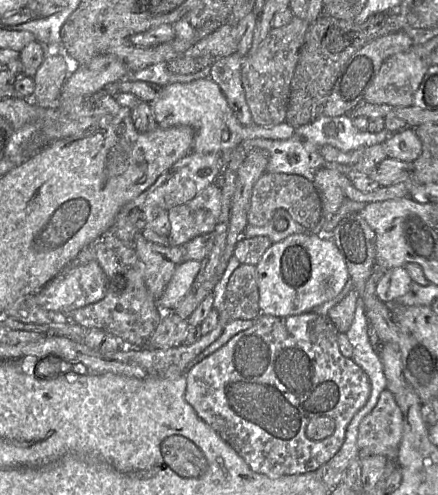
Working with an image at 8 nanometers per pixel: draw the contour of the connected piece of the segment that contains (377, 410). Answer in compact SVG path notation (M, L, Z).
M386 388L380 393L374 409L360 422L358 457L383 455L391 459L396 455L402 435L402 411L395 396Z

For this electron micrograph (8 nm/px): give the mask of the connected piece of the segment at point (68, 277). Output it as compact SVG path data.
M97 261L65 267L36 293L36 303L43 309L67 314L101 300L107 292L106 276Z

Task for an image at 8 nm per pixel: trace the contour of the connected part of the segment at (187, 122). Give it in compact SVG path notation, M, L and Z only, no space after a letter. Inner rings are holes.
M210 78L162 87L157 98L148 104L151 105L158 127L190 126L194 129L193 153L220 153L222 150L234 149L243 142L254 138L286 140L295 132L295 128L287 121L271 127L255 124L243 126L233 115L219 86Z

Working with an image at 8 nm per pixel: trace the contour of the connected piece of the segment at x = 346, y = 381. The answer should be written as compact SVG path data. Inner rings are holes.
M312 312L285 317L261 314L255 319L252 327L234 335L227 343L185 372L187 380L185 400L193 407L197 415L204 422L211 426L236 450L254 472L271 478L278 478L316 471L331 460L340 450L345 441L346 429L349 422L364 407L371 393L371 384L367 374L352 358L345 357L341 353L338 344L338 335L339 331L327 315L319 315ZM320 416L330 417L335 422L335 431L325 439L312 440L307 436L306 428L312 419Z

